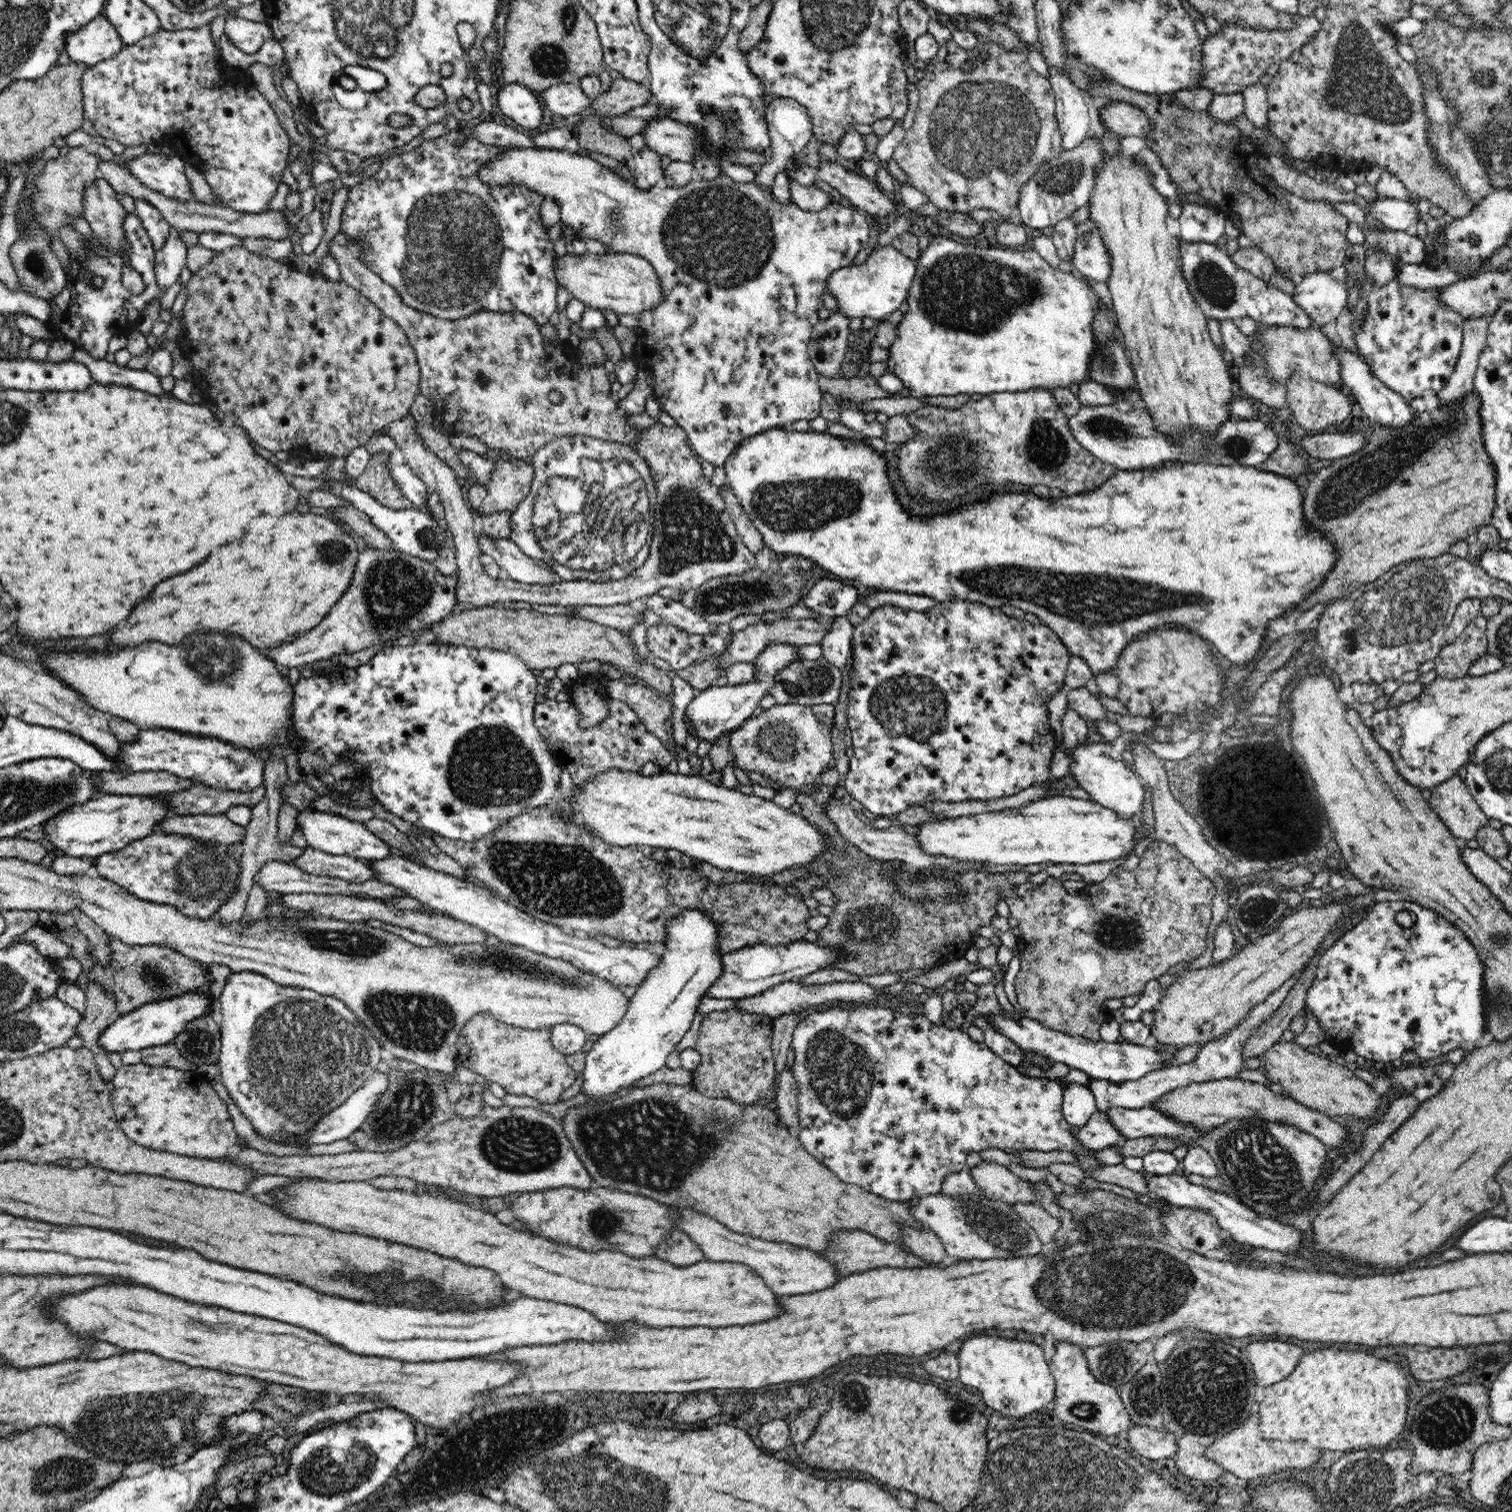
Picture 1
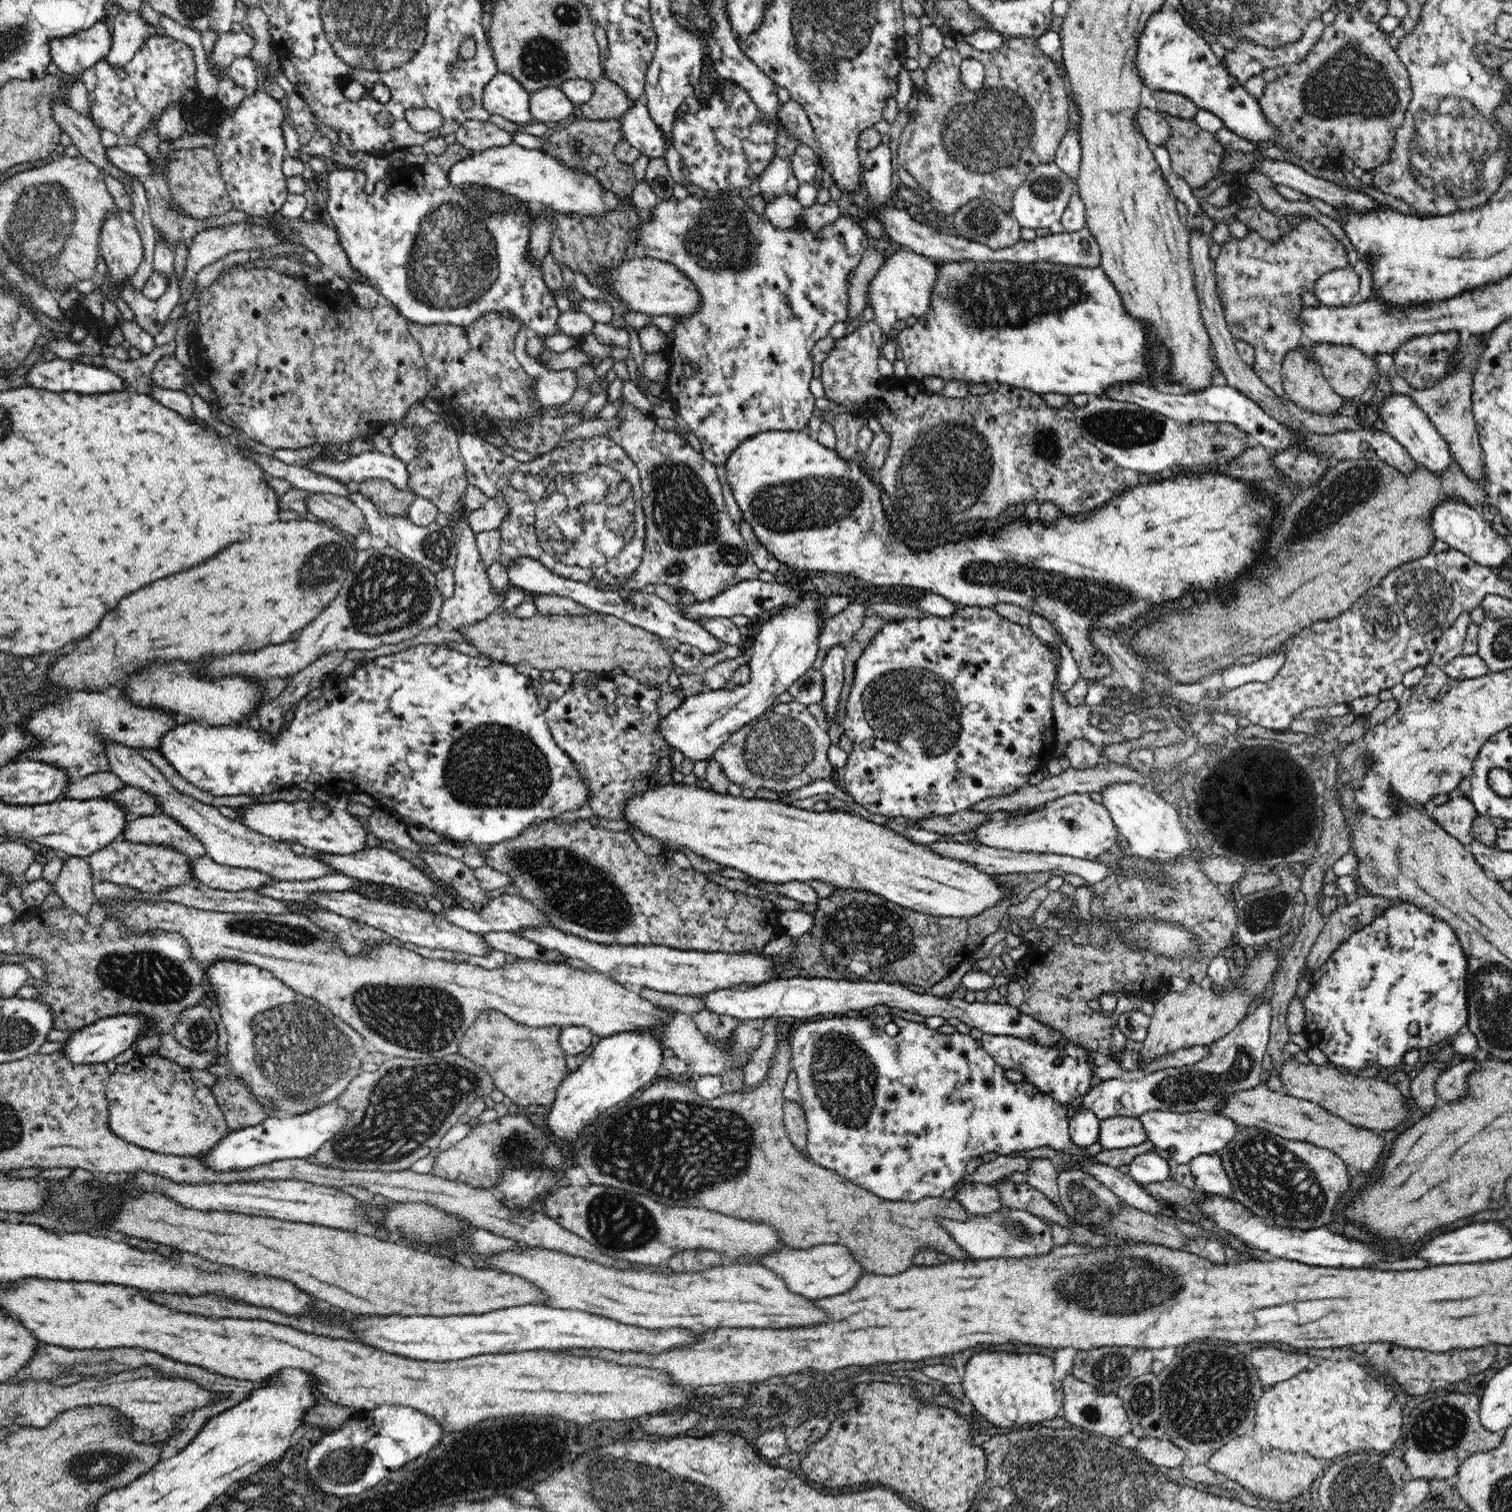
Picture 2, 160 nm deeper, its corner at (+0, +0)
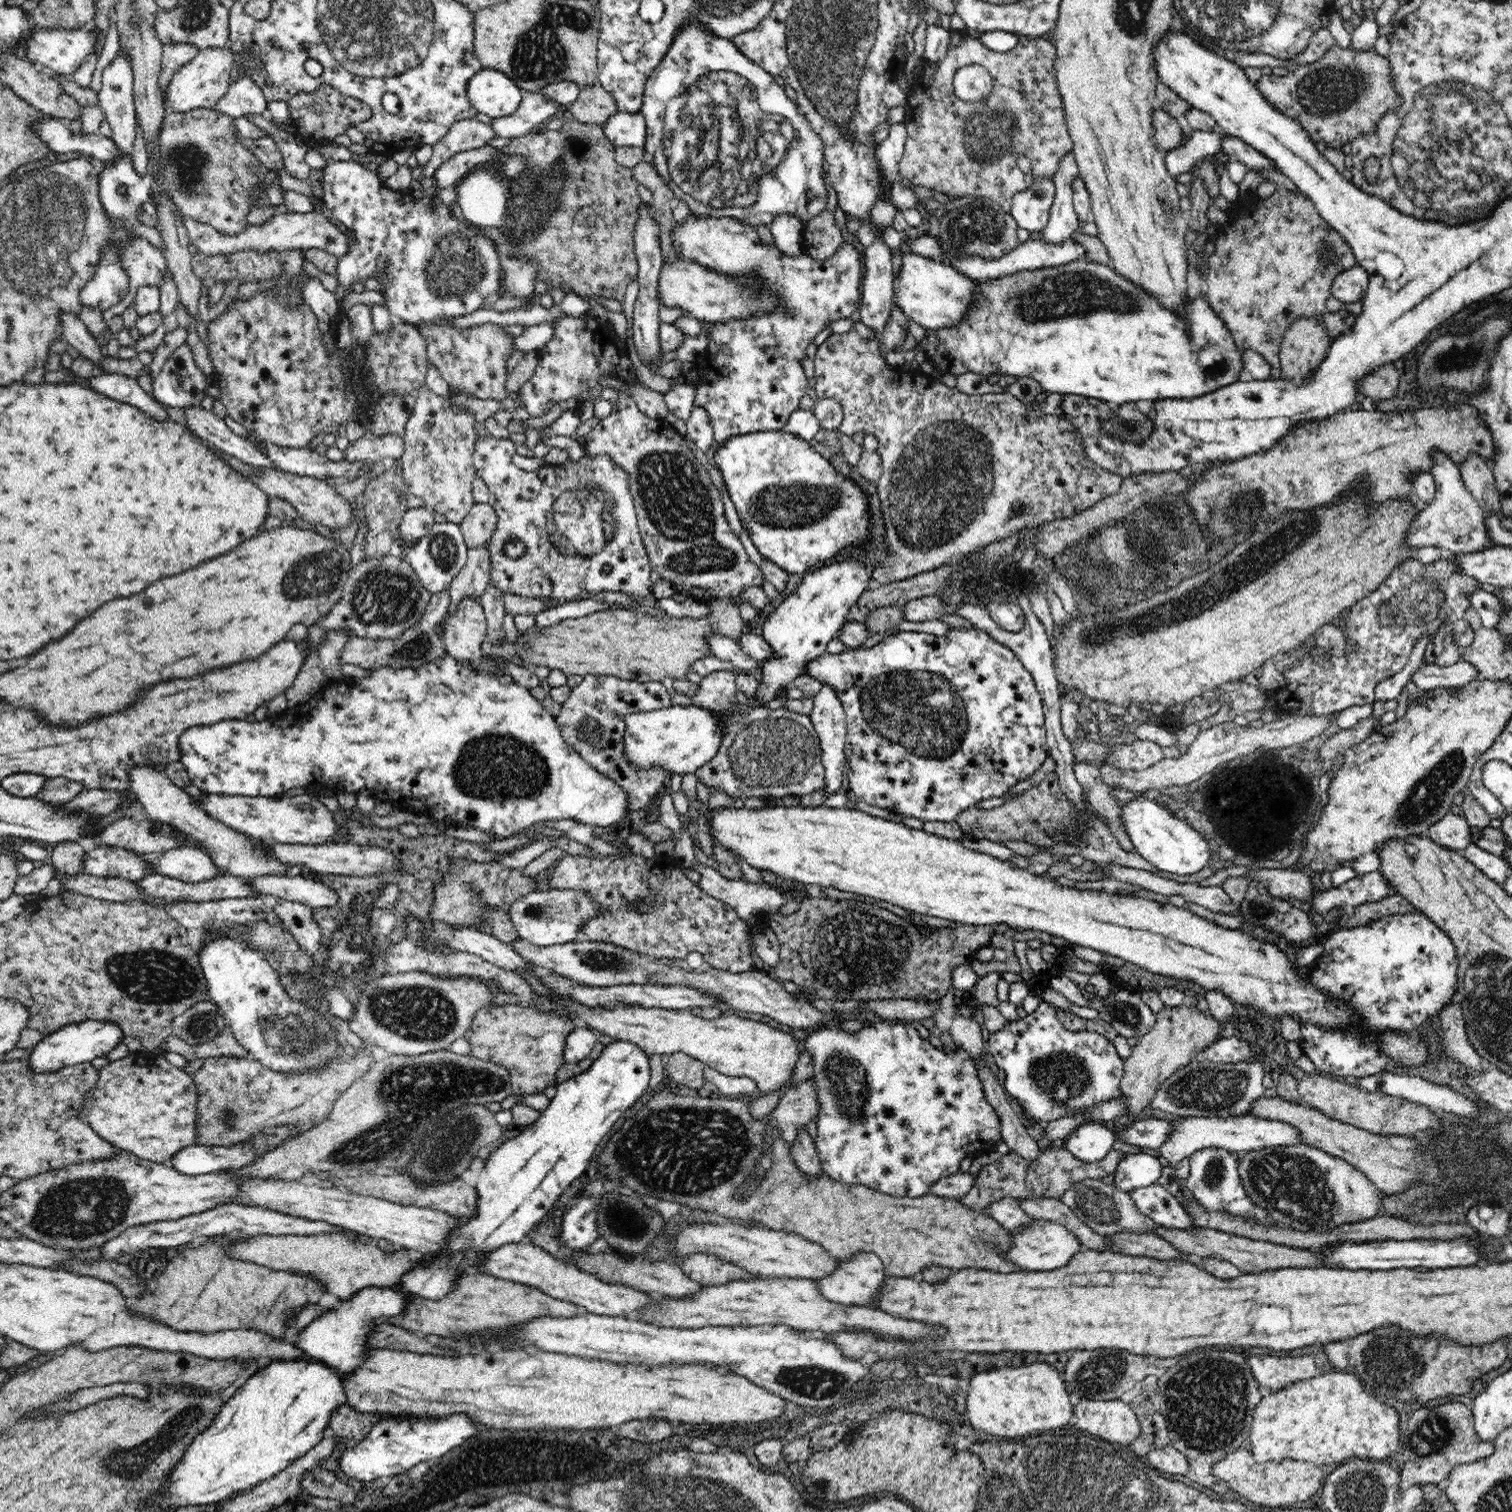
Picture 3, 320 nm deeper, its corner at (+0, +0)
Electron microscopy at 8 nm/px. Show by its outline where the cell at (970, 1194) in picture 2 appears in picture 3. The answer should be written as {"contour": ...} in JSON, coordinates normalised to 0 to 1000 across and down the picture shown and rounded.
{"contour":[[[668,792],[655,796],[655,798],[650,802],[652,802],[659,807],[659,808],[661,808],[665,813],[669,815],[677,814],[681,810],[685,808],[677,802],[673,793]]]}

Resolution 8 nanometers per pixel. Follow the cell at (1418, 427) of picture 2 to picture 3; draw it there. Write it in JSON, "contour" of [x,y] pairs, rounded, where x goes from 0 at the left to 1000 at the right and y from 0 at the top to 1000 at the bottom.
{"contour":[[[950,300],[950,307],[947,310],[947,315],[950,319],[950,327],[944,334],[939,335],[929,354],[929,359],[930,362],[933,362],[933,366],[936,368],[937,364],[943,361],[958,362],[959,365],[962,366],[976,365],[976,364],[981,364],[987,361],[981,347],[983,339],[970,323],[965,308],[956,300]]]}

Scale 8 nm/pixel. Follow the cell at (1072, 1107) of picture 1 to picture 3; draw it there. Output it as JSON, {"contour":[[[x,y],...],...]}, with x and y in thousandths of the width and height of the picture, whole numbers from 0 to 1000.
{"contour":[[[718,742],[710,747],[702,755],[714,768],[724,769],[728,768],[738,755],[735,745],[726,742]]]}

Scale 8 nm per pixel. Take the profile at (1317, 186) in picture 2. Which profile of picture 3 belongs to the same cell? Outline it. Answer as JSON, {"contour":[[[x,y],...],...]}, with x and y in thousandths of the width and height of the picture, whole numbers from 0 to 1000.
{"contour":[[[807,87],[808,89],[808,95],[807,95],[807,99],[812,103],[813,105],[818,105],[825,110],[826,112],[829,111],[841,111],[844,112],[843,108],[840,105],[837,104],[835,101],[832,101],[830,98],[828,98],[826,95],[824,95],[821,92],[817,91],[813,89],[810,89]]]}

